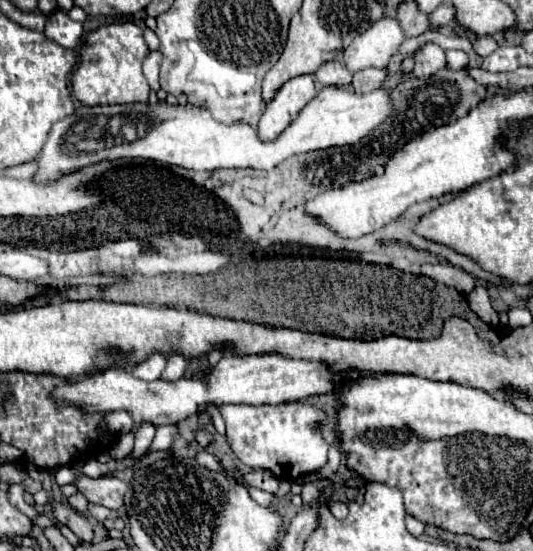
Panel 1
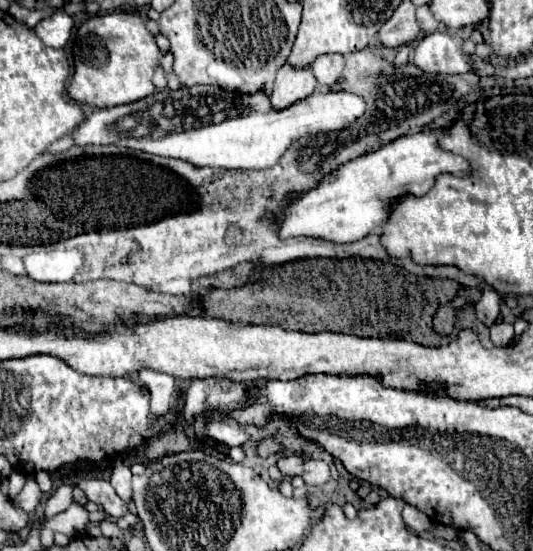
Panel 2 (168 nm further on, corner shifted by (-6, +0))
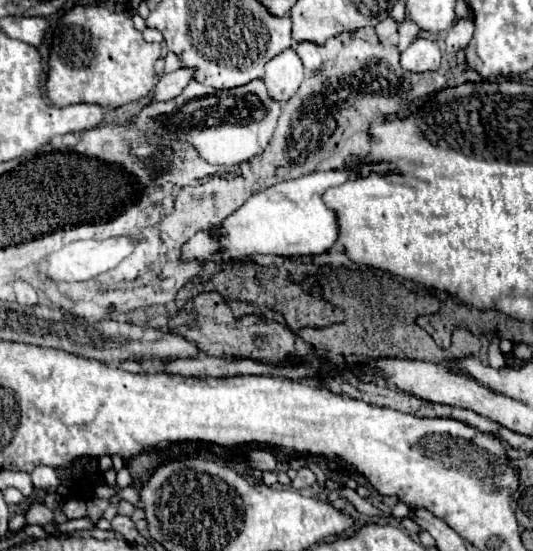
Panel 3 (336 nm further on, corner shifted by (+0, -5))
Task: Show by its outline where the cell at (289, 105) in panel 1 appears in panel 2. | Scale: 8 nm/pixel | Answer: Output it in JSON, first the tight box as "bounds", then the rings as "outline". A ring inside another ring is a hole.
{"bounds":[271,63,317,109],"outline":[[[285,63],[277,71],[275,87],[271,93],[271,103],[275,109],[285,109],[293,105],[295,101],[315,93],[315,87],[317,87],[317,79],[309,67],[295,69],[293,65]]]}

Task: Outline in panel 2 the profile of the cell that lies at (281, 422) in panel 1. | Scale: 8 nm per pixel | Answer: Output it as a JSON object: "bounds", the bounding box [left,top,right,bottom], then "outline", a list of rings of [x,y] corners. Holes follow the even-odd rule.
{"bounds":[257,437,283,457],"outline":[[[269,437],[269,439],[261,441],[261,443],[259,443],[259,449],[257,449],[257,453],[259,453],[261,457],[267,457],[267,455],[279,453],[279,451],[283,451],[283,447],[275,441],[275,437]]]}

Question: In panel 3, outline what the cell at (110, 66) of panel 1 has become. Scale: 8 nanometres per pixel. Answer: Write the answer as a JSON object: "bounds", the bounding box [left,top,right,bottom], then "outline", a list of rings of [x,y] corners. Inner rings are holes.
{"bounds":[45,6,161,110],"outline":[[[75,6],[61,16],[51,38],[51,72],[45,84],[55,106],[99,104],[115,110],[153,92],[153,66],[161,46],[145,42],[131,19],[128,12],[109,12],[105,6]]]}

